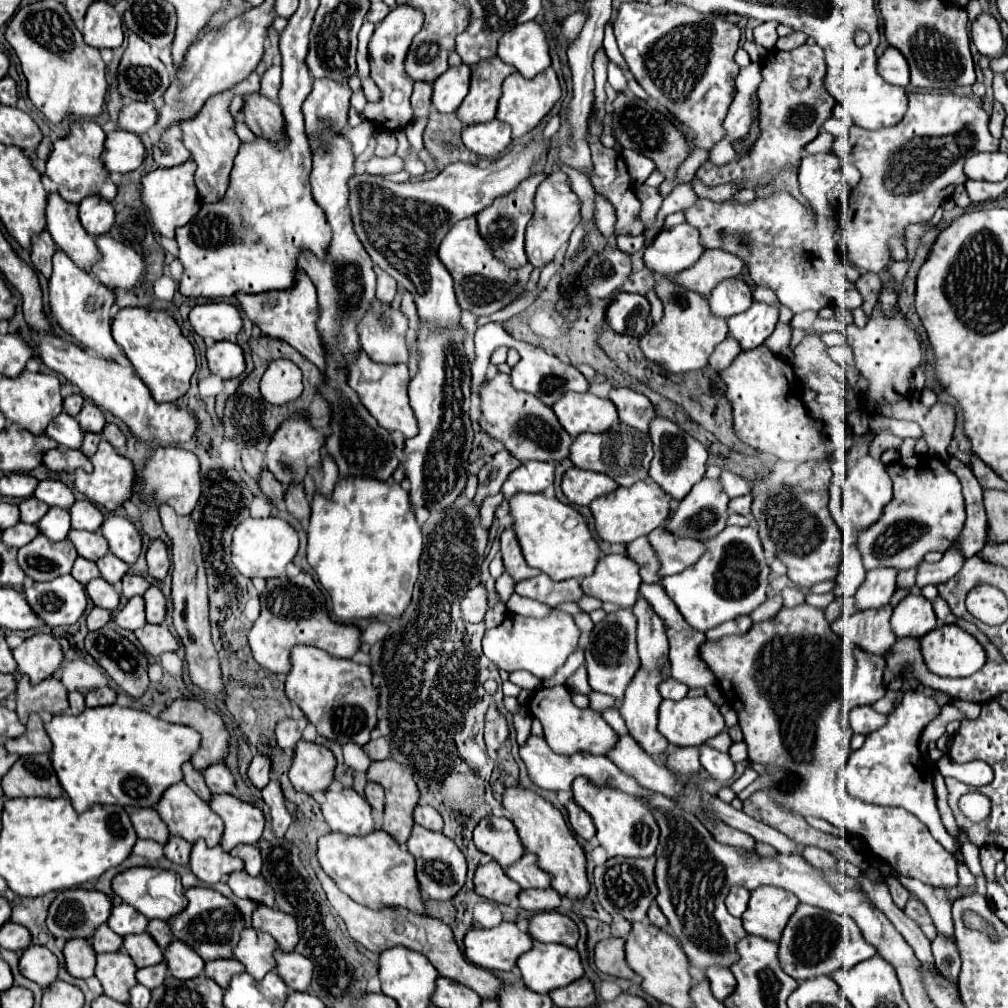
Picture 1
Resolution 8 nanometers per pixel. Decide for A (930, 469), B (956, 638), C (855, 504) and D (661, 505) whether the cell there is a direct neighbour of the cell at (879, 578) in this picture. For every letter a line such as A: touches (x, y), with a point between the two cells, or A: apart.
A: touches (883, 566)
B: apart
C: apart
D: apart

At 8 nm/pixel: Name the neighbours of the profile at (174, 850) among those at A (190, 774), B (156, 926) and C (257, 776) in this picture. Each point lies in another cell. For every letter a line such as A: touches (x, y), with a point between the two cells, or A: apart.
A: apart
B: apart
C: apart

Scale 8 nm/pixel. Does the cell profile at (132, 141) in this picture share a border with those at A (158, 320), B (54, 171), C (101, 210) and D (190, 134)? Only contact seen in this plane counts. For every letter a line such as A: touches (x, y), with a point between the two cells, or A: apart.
A: apart
B: touches (101, 155)
C: apart
D: apart

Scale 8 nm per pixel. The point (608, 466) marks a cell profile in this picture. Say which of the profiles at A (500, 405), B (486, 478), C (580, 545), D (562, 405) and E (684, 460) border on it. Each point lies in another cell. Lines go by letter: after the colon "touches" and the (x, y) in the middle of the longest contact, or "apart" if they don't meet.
A: touches (569, 447)
B: apart
C: apart
D: touches (593, 432)
E: touches (653, 454)

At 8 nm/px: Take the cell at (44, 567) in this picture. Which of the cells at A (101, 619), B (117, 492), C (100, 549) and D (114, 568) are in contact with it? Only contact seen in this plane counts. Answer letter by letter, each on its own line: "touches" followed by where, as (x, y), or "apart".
A: apart
B: apart
C: touches (74, 546)
D: apart

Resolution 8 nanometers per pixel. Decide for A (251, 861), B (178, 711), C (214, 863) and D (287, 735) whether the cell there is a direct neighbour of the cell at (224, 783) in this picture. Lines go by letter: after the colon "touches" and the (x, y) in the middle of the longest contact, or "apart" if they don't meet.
A: apart
B: touches (212, 764)
C: apart
D: apart

